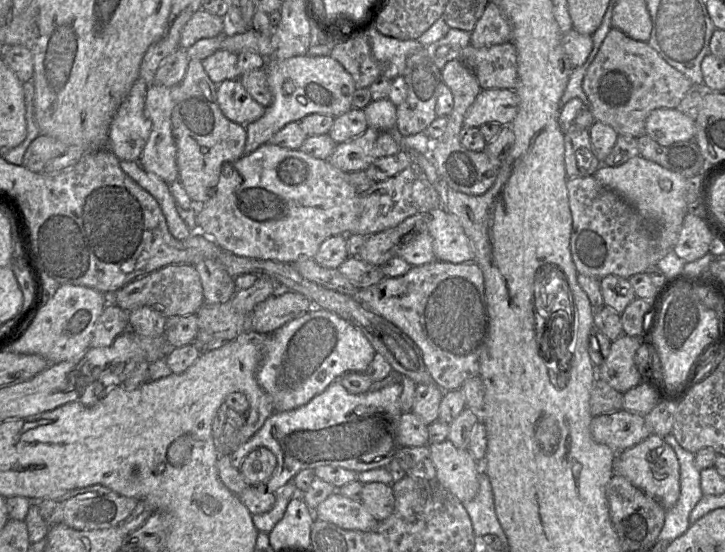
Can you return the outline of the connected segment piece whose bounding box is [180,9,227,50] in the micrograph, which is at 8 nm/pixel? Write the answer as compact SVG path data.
M200 9L193 14L182 30L180 48L186 50L197 41L216 37L227 30L225 17Z

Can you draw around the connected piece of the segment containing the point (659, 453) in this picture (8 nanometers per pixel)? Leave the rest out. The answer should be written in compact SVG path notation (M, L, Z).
M650 433L638 444L617 452L614 473L627 478L634 486L659 502L666 510L677 502L680 495L680 465L673 448L664 438Z

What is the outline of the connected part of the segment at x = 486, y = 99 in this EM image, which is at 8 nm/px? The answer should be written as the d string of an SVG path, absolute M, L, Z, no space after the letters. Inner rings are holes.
M506 88L481 89L467 109L463 126L480 127L491 121L510 125L518 113L519 97L515 90Z

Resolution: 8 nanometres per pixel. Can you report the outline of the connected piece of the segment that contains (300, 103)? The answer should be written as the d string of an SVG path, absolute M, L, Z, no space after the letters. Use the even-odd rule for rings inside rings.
M295 56L282 61L266 61L267 84L272 102L261 118L245 125L247 139L244 154L249 154L291 122L300 122L310 114L332 117L352 109L352 97L356 86L352 76L331 56Z

